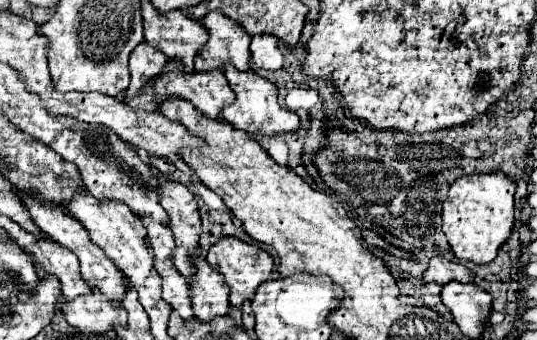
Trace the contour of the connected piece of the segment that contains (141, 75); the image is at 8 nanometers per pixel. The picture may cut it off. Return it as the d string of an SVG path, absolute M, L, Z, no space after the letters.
M140 43L132 53L130 53L130 73L132 81L130 87L126 89L126 99L132 99L134 95L140 93L140 89L148 83L160 77L160 71L168 63L168 57L156 49L152 49L148 43Z

